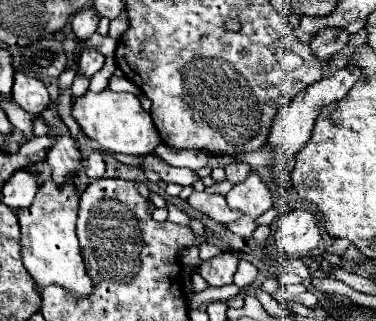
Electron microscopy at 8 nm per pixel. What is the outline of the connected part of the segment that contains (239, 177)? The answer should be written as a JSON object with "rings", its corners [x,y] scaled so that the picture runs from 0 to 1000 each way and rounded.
{"rings":[[[628,505],[628,511],[601,517],[601,561],[617,567],[622,579],[628,573],[644,573],[660,555],[660,542],[665,542],[665,517],[654,517],[644,505]]]}

